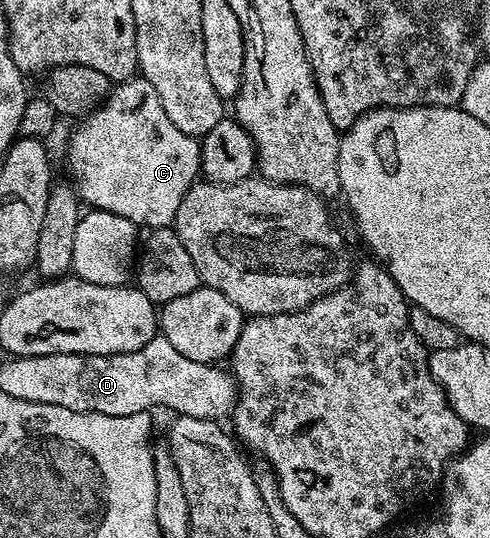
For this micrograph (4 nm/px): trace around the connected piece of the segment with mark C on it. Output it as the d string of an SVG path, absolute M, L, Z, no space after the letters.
M141 75L118 82L103 104L92 109L76 125L79 126L67 141L67 169L80 202L92 210L124 216L138 227L170 226L177 215L177 207L181 207L181 199L200 176L199 141L185 135L185 131L165 115L165 107L161 107L153 83Z

